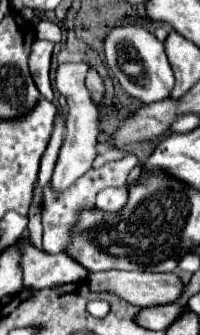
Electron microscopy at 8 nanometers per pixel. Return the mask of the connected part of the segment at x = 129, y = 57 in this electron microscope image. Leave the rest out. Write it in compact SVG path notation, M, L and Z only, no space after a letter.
M116 27L104 39L106 65L128 91L128 95L140 99L142 103L154 103L168 99L174 89L174 75L168 65L164 43L160 43L154 33L142 27Z

